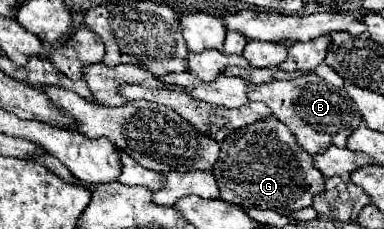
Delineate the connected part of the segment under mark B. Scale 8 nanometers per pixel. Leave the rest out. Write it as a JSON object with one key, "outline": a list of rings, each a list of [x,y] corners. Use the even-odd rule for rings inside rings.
{"outline":[[[306,73],[294,81],[272,81],[266,85],[252,85],[248,91],[250,101],[266,103],[278,121],[282,121],[298,139],[298,145],[310,155],[324,153],[328,145],[346,147],[350,133],[362,123],[358,107],[352,97],[338,87],[328,85],[316,73]]]}

